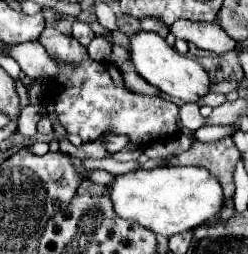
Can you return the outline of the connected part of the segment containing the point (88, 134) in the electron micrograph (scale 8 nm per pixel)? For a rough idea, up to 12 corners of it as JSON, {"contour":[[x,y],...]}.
{"contour":[[45,27],[59,65],[55,113],[71,135],[107,129],[149,143],[177,131],[177,105],[125,89],[113,63]]}

